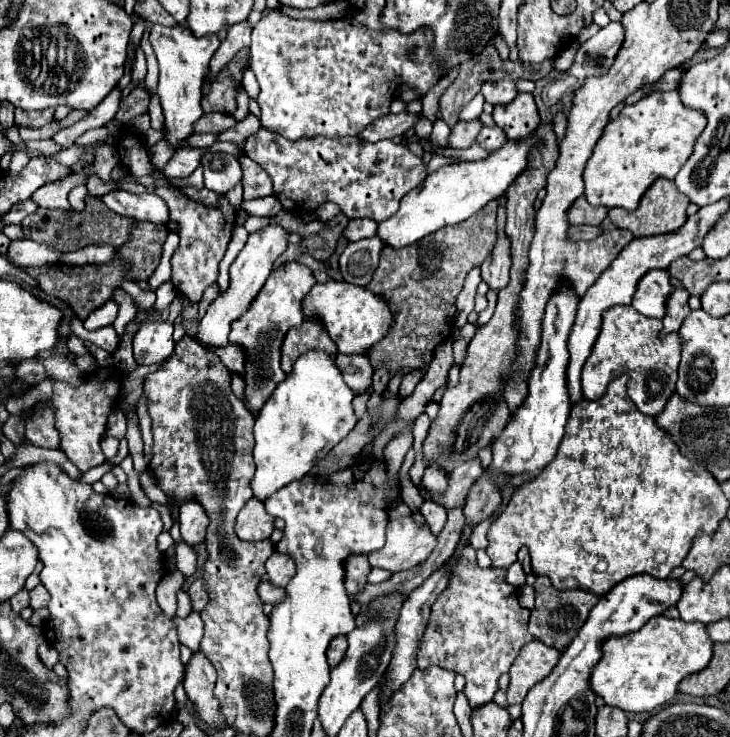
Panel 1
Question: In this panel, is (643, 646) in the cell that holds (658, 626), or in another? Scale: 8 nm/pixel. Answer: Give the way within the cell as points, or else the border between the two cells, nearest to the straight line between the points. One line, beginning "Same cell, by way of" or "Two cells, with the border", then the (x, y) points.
Same cell, by way of (652, 642)

